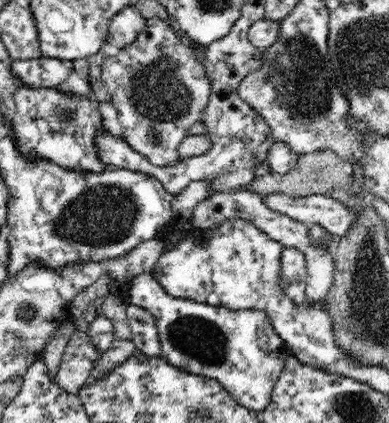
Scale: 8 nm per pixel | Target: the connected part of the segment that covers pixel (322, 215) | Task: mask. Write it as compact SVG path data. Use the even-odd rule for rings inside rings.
M270 193L260 195L260 198L268 208L307 226L320 224L337 238L346 235L358 217L352 208L348 208L348 204L328 196L290 197L284 193Z

